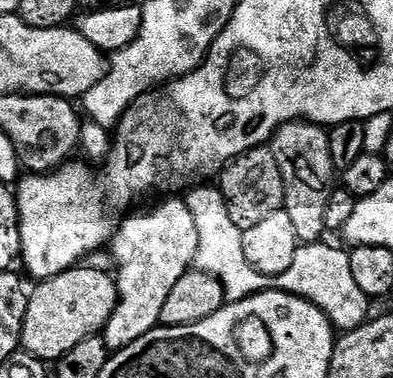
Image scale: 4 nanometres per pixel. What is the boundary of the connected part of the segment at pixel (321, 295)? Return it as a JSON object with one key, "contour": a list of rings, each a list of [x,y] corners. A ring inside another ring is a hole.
{"contour":[[[320,240],[300,245],[293,256],[293,264],[289,264],[285,280],[283,280],[287,282],[280,281],[277,289],[303,298],[306,302],[312,302],[317,309],[326,314],[336,331],[355,330],[368,321],[369,299],[353,280],[353,271],[349,268],[350,253],[346,249],[343,251],[335,246],[326,246],[325,243],[326,241]]]}

